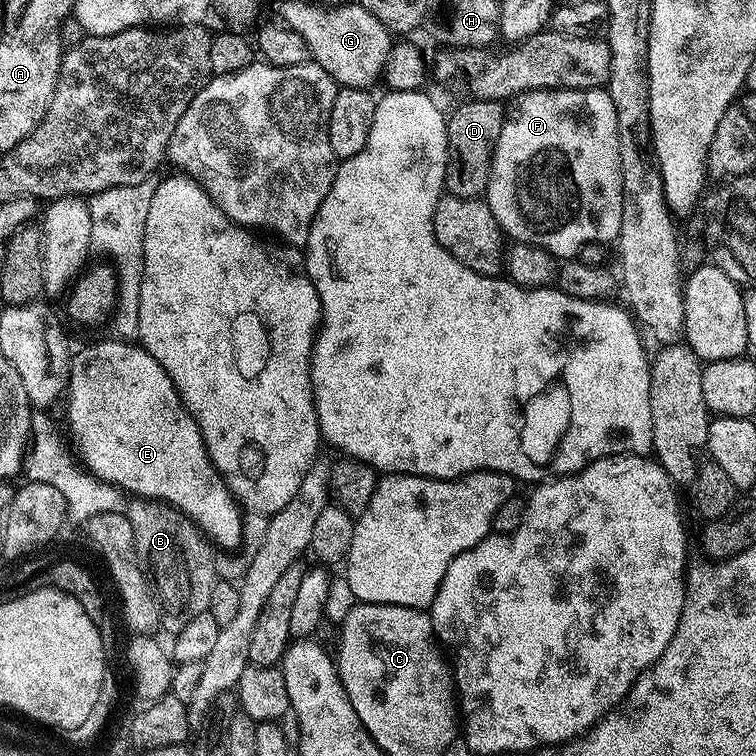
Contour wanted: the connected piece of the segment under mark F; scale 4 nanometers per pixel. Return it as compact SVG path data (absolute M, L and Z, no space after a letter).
M538 88L515 97L507 105L502 134L498 134L498 146L492 155L492 173L488 179L486 203L490 206L496 221L500 223L501 229L513 241L544 248L551 256L557 258L575 257L582 250L582 246L590 242L608 244L615 241L620 235L622 226L624 191L622 190L622 166L618 154L618 114L614 114L614 102L610 94L604 88Z

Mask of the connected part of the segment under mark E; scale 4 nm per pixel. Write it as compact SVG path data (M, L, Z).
M123 338L111 339L88 344L72 357L66 401L68 422L76 435L79 459L94 475L106 483L115 484L125 493L167 502L179 508L217 545L238 542L242 536L242 509L224 485L220 472L212 465L202 434L180 401L174 382L170 382L166 370L162 370L162 366L158 366L158 362L154 362L152 355L139 343Z

